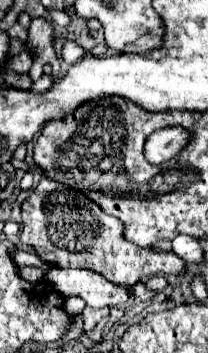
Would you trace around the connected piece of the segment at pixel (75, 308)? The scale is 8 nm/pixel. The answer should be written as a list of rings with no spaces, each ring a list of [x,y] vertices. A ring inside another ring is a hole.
[[[66,297],[66,301],[64,301],[64,309],[66,309],[66,313],[70,313],[70,315],[80,315],[82,311],[84,311],[84,307],[86,307],[86,303],[80,299],[80,297]]]

